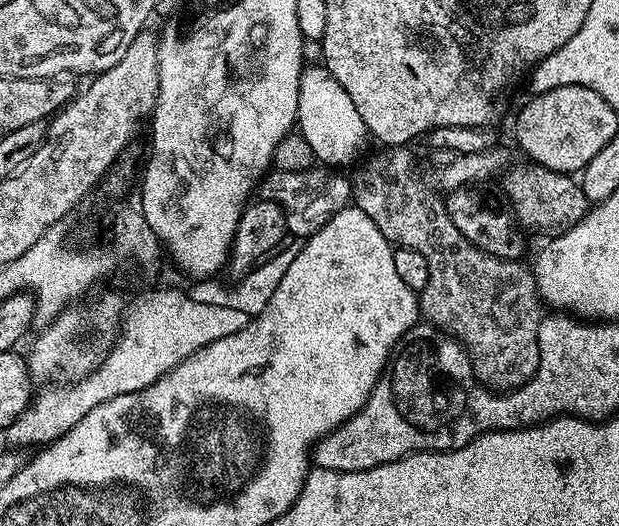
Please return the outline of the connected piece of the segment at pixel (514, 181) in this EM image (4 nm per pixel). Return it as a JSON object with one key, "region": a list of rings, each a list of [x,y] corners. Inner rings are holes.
{"region":[[[515,165],[505,171],[501,179],[502,190],[510,201],[509,209],[523,231],[530,233],[531,230],[532,233],[539,234],[542,240],[549,240],[558,238],[576,224],[580,224],[592,203],[584,196],[579,179],[569,174],[557,174],[543,166],[525,165]]]}

